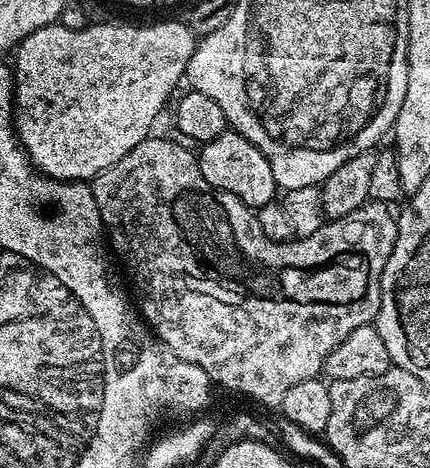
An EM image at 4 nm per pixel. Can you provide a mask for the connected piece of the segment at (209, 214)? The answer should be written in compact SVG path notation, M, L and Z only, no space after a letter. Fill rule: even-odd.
M148 136L145 141L138 143L138 147L134 147L126 155L122 155L122 159L118 159L118 163L106 167L90 181L92 194L98 203L100 218L104 221L107 240L110 245L112 241L111 248L114 253L114 248L116 248L117 255L124 260L124 265L128 268L128 277L132 280L130 289L134 294L135 304L138 306L143 320L147 322L152 332L164 342L164 345L170 347L170 351L174 351L176 357L186 359L186 363L194 363L198 367L202 367L202 371L206 371L209 379L219 388L221 385L222 388L233 389L234 392L241 393L244 397L253 397L254 400L261 401L264 405L278 407L282 403L282 395L286 395L286 391L290 391L290 387L294 387L294 383L302 383L302 379L321 376L324 361L330 355L330 351L334 351L334 347L338 347L338 343L342 343L352 331L358 331L358 327L375 322L376 313L380 309L382 271L386 267L386 259L390 259L390 251L396 242L396 217L388 210L391 208L385 202L369 200L368 204L363 205L358 211L345 217L329 220L309 237L299 238L298 247L296 247L296 239L269 241L260 224L256 222L256 214L253 210L243 205L234 195L210 187L210 183L206 183L206 179L202 179L197 154L191 153L186 147L187 144L179 145L176 141L167 141L164 137L156 136ZM296 249L298 249L298 265L320 263L326 257L332 257L332 255L336 255L340 251L348 251L348 249L354 249L354 255L368 255L368 261L372 263L372 267L368 271L376 271L370 277L368 299L360 301L358 305L346 305L344 309L340 309L340 307L316 307L312 301L300 301L300 299L294 299L292 295L288 295L284 289L284 263L296 261Z

